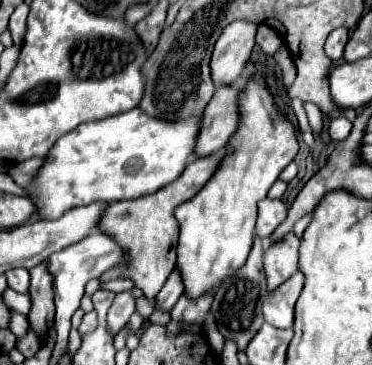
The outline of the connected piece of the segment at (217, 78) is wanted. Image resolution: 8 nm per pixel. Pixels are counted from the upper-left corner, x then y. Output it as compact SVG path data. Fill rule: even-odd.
M234 21L222 31L212 53L214 85L232 85L238 81L246 61L252 55L256 29L256 23Z

